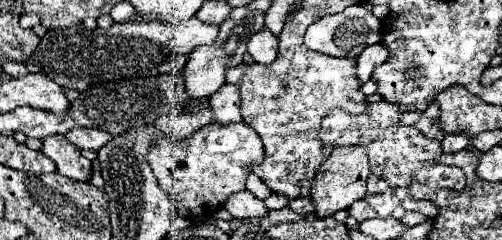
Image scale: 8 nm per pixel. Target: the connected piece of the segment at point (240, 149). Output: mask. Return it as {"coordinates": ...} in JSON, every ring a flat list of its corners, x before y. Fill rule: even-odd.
{"coordinates":[[211,122,185,140,161,140,149,150,147,162,161,190,171,194,175,214,191,222,201,222,213,218,231,194,245,190,251,166,261,162,263,154,265,150,261,138,245,122,229,126]]}

